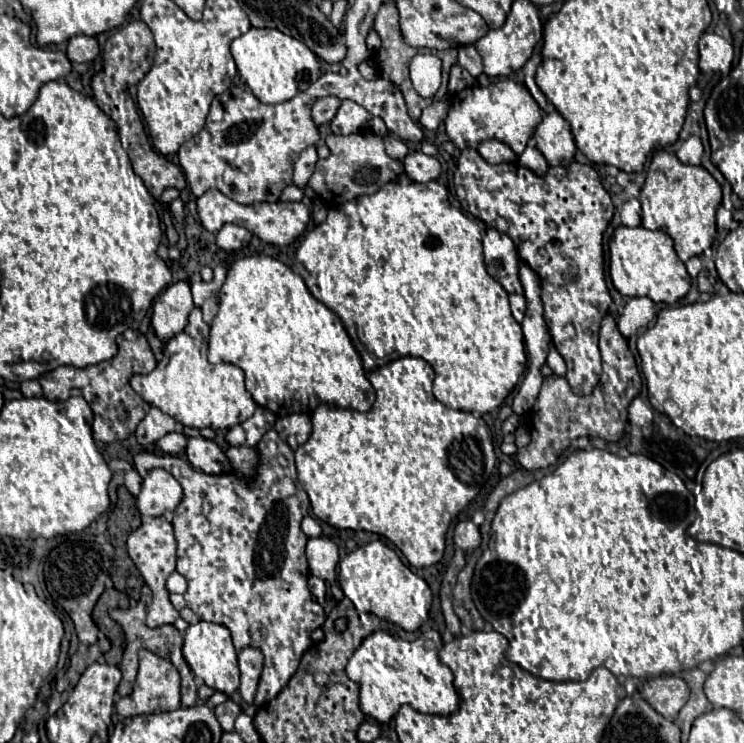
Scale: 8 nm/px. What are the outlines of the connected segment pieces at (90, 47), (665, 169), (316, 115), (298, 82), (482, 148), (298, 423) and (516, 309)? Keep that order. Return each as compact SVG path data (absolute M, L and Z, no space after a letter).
M75 35L69 39L67 57L72 63L89 63L99 55L99 41L97 37L89 35Z
M655 153L639 201L643 207L641 225L645 229L667 233L673 239L677 257L681 261L701 255L717 239L715 211L721 203L721 187L701 165L683 165L675 153Z
M333 95L317 99L315 105L313 105L313 109L311 109L313 123L315 123L317 127L319 127L319 125L327 125L327 123L335 117L339 105L341 105L341 99L337 99L337 97L333 97Z
M255 29L237 37L231 43L231 53L241 79L249 85L253 95L267 105L283 103L295 97L299 91L309 89L321 75L317 55L301 41L277 31L277 29Z
M483 141L477 149L481 153L481 157L485 161L491 161L491 163L499 163L499 161L517 161L517 155L511 151L509 145L501 143L501 141Z
M295 413L295 415L279 417L275 421L273 429L295 451L299 445L303 445L309 439L309 435L311 435L311 419L305 413Z
M509 295L509 301L511 301L511 311L513 311L513 317L517 323L523 321L523 313L525 313L525 297L523 295Z

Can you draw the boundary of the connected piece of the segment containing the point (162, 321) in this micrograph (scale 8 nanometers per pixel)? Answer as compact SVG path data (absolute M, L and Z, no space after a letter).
M189 281L171 283L153 303L151 325L159 339L167 341L187 325L189 311L193 309Z

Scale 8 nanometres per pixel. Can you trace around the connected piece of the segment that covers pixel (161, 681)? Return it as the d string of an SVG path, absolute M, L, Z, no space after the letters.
M143 649L139 653L139 673L137 673L135 689L131 695L119 697L115 701L117 713L123 717L135 717L135 715L147 715L147 713L175 711L179 707L181 707L181 699L179 699L179 673L177 673L177 669L169 661Z

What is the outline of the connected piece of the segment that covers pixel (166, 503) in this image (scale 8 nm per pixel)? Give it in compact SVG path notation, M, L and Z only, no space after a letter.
M151 469L143 479L141 493L137 495L137 509L143 515L159 517L165 511L175 511L183 499L183 489L179 481L165 469Z

